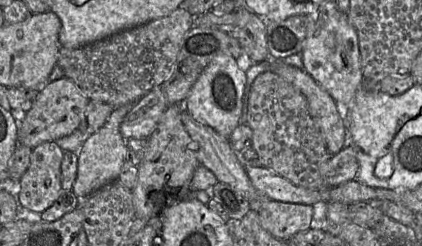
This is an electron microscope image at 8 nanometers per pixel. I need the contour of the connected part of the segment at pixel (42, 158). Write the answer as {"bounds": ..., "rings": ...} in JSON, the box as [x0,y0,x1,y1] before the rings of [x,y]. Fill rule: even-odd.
{"bounds":[19,141,64,213],"rings":[[[46,141],[32,149],[27,171],[20,178],[19,200],[32,211],[42,213],[62,192],[61,163],[64,156],[55,141]]]}

